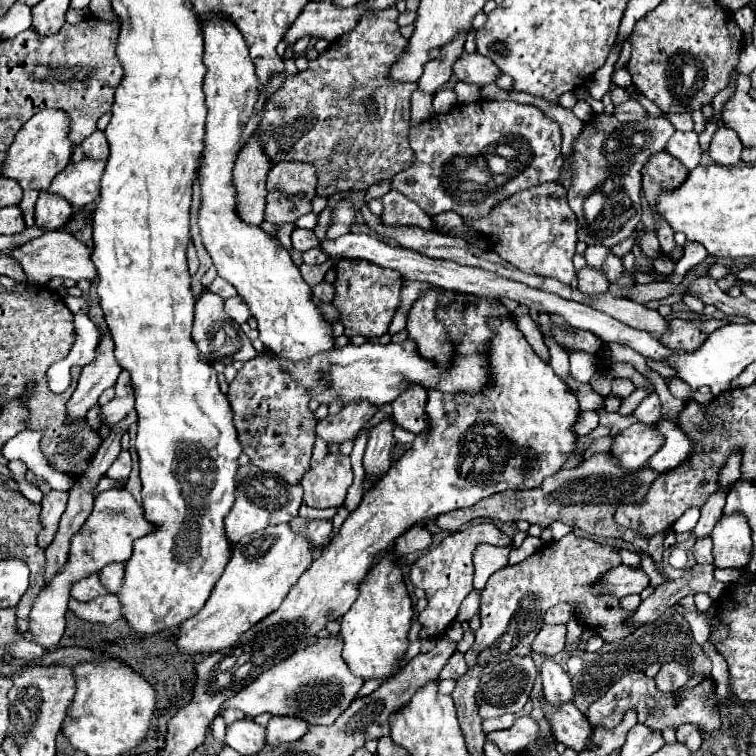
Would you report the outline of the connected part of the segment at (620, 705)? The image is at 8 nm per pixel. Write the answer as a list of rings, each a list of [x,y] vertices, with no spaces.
[[[634,671],[634,673],[624,675],[620,681],[616,681],[608,689],[608,693],[604,697],[594,701],[586,711],[586,719],[592,727],[614,729],[622,721],[622,715],[628,709],[634,709],[638,715],[638,723],[646,725],[652,731],[664,731],[668,727],[678,729],[684,723],[692,723],[702,733],[714,733],[716,729],[720,729],[720,715],[718,715],[718,707],[712,699],[712,693],[714,693],[712,679],[704,679],[700,685],[690,687],[690,689],[678,689],[676,693],[664,693],[656,687],[654,679],[644,675],[644,671]]]

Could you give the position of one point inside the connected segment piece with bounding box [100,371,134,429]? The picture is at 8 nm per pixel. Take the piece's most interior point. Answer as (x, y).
(111, 414)

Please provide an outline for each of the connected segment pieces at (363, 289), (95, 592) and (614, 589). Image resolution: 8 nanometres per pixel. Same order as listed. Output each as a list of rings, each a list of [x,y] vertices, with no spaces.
[[[340,259],[334,265],[336,281],[334,281],[334,301],[332,305],[340,313],[340,323],[344,325],[344,335],[364,335],[364,337],[380,337],[388,331],[396,309],[400,305],[400,273],[384,267],[376,267],[374,263],[362,259]]]
[[[92,573],[92,575],[88,575],[88,579],[84,577],[76,583],[72,583],[72,587],[70,587],[70,595],[76,601],[92,601],[92,599],[96,599],[100,595],[106,595],[106,593],[108,591],[102,587],[102,583],[98,579],[98,573]]]
[[[614,567],[600,575],[600,579],[590,587],[594,595],[612,595],[616,599],[622,599],[632,593],[640,593],[648,585],[648,577],[642,569],[634,567]]]

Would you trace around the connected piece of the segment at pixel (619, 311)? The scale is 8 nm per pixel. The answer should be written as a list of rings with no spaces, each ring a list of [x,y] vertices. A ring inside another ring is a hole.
[[[612,293],[602,295],[600,299],[596,299],[596,303],[592,303],[594,309],[634,327],[634,329],[642,329],[648,333],[664,333],[666,327],[666,319],[658,315],[658,311],[646,309],[640,303],[634,303],[630,299],[618,299]]]

